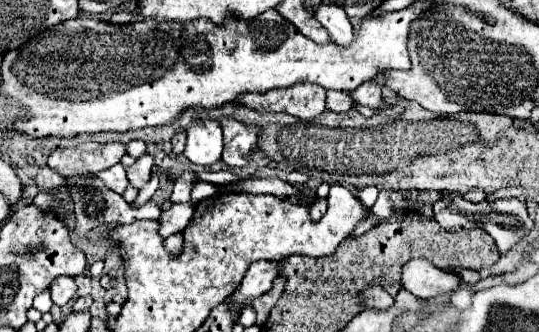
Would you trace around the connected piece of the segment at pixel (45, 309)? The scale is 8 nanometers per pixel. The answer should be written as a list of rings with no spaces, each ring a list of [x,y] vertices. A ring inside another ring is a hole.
[[[42,291],[36,295],[32,307],[40,311],[40,313],[48,313],[53,305],[50,291]]]

